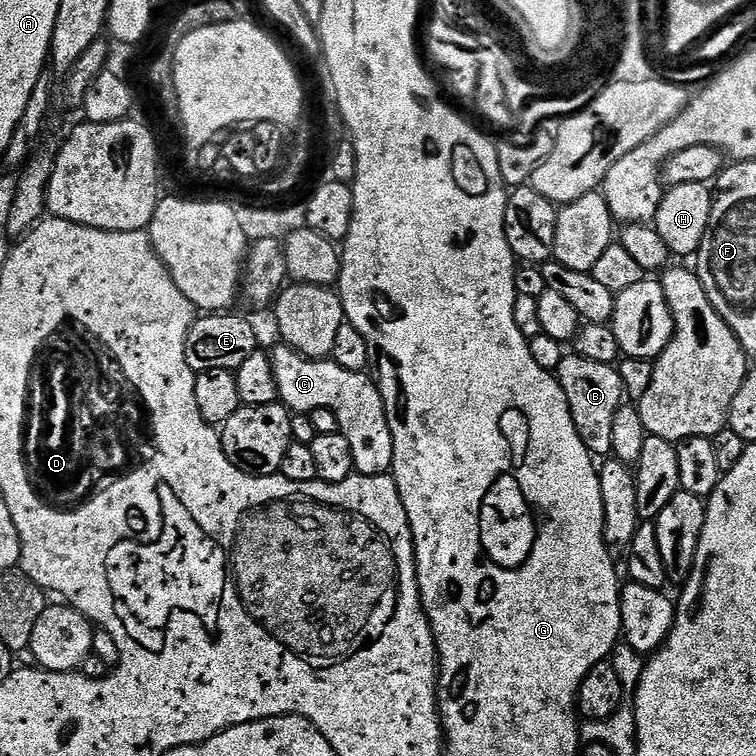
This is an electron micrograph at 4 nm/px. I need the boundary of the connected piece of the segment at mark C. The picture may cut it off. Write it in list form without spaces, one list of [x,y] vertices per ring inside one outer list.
[[[279,346],[271,349],[270,355],[274,366],[274,378],[278,382],[279,403],[283,404],[293,414],[311,414],[319,408],[328,408],[336,416],[336,427],[350,442],[350,450],[354,450],[354,466],[362,476],[382,476],[392,471],[394,446],[390,426],[386,418],[386,410],[382,402],[380,389],[376,387],[375,379],[367,371],[355,372],[338,366],[335,360],[308,360],[298,354],[293,348]]]

